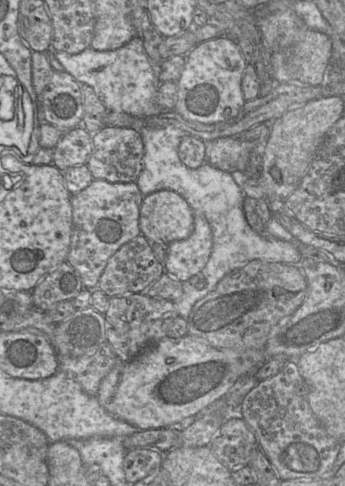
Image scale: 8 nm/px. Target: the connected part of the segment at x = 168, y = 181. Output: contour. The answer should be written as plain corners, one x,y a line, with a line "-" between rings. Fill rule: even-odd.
142,128
138,132
144,144
144,156
142,171
135,182
143,196
159,190
175,191
195,213
201,214
208,221
212,230
212,251
208,262
198,274
182,282
183,294
179,300
173,302
180,317
187,319
193,305
213,291
224,276
252,260
285,264
298,264
302,260
296,242
261,235
248,224
242,208
246,196
240,187
245,176
219,170
208,163
196,169
185,166
178,156
178,148
187,133
179,128
-
199,279
205,279
202,289
195,287

